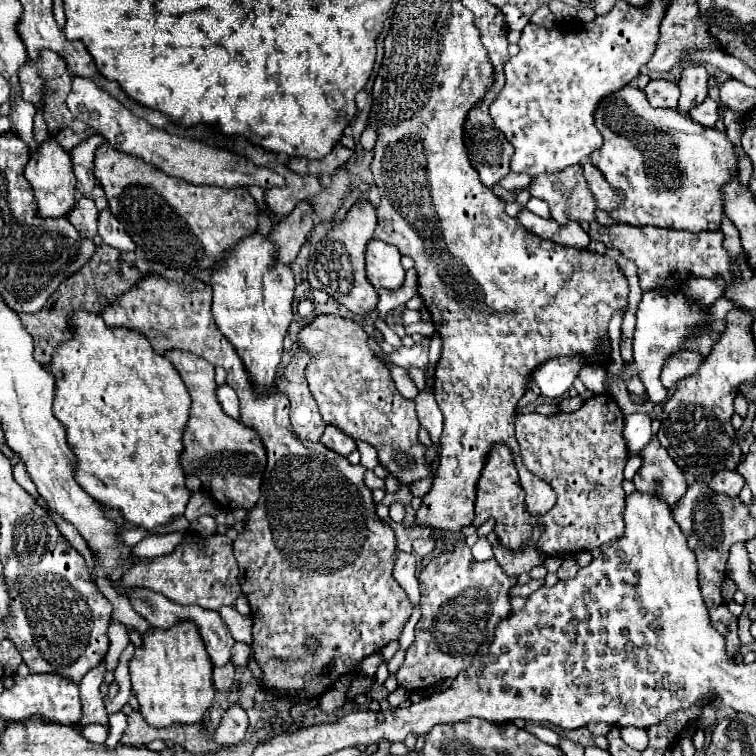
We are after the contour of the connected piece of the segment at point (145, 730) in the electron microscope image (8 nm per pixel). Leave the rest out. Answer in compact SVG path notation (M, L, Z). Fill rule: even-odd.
M133 712L129 718L129 726L123 732L123 744L131 744L131 746L141 746L147 744L151 740L157 740L157 728L151 728L145 724L145 720L141 718L139 712Z

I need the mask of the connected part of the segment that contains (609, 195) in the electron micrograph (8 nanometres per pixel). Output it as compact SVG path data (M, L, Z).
M585 160L585 164L583 164L583 174L585 174L587 186L591 188L591 192L593 192L593 196L595 196L597 208L613 210L613 208L619 206L621 196L613 192L613 188L611 188L611 186L607 184L607 180L603 178L603 174L601 174L589 160Z

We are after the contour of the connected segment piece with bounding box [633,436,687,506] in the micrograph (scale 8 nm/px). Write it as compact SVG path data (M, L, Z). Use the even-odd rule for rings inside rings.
M651 438L651 442L639 452L643 464L639 472L633 478L633 484L641 492L653 492L657 490L669 506L675 506L677 500L685 494L687 484L681 468L675 464L675 460L667 454L667 450ZM655 480L661 480L661 486L655 486Z

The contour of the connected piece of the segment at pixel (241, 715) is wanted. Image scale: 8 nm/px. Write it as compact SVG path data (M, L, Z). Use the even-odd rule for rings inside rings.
M231 704L223 714L223 720L215 732L215 740L223 744L223 750L229 750L243 740L245 730L247 730L247 714L241 710L241 706Z

